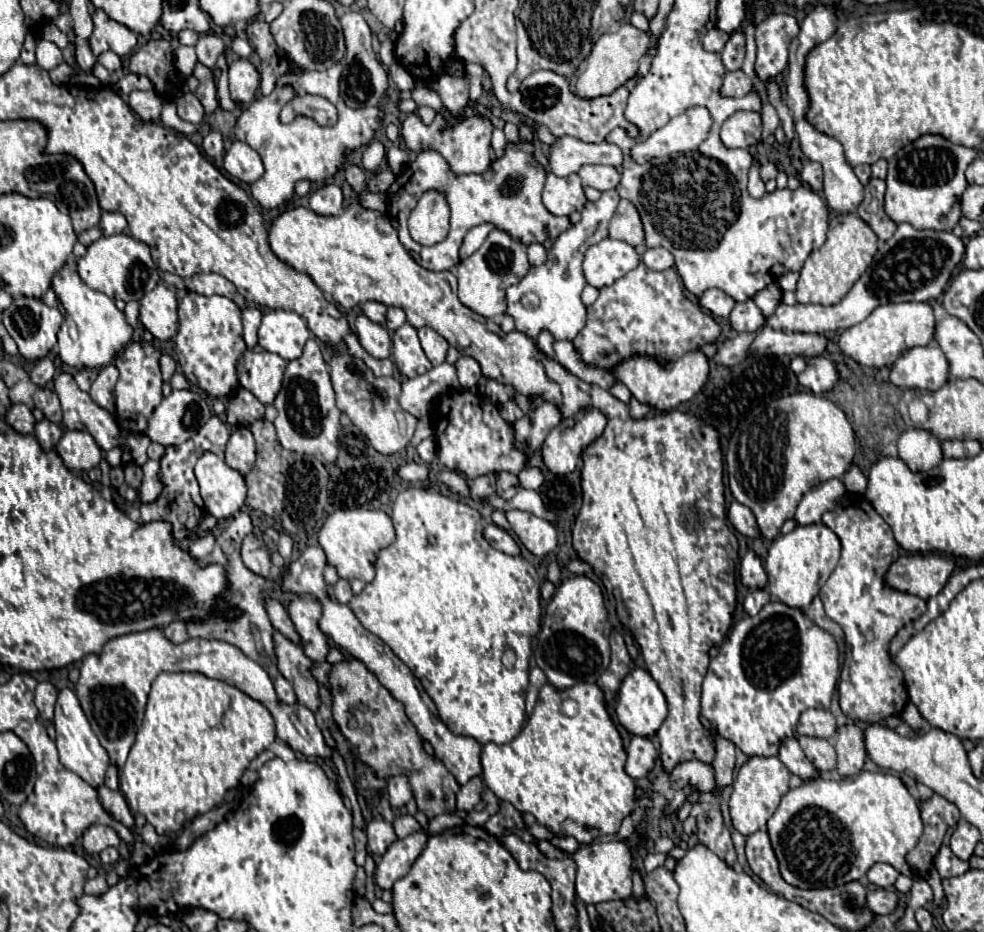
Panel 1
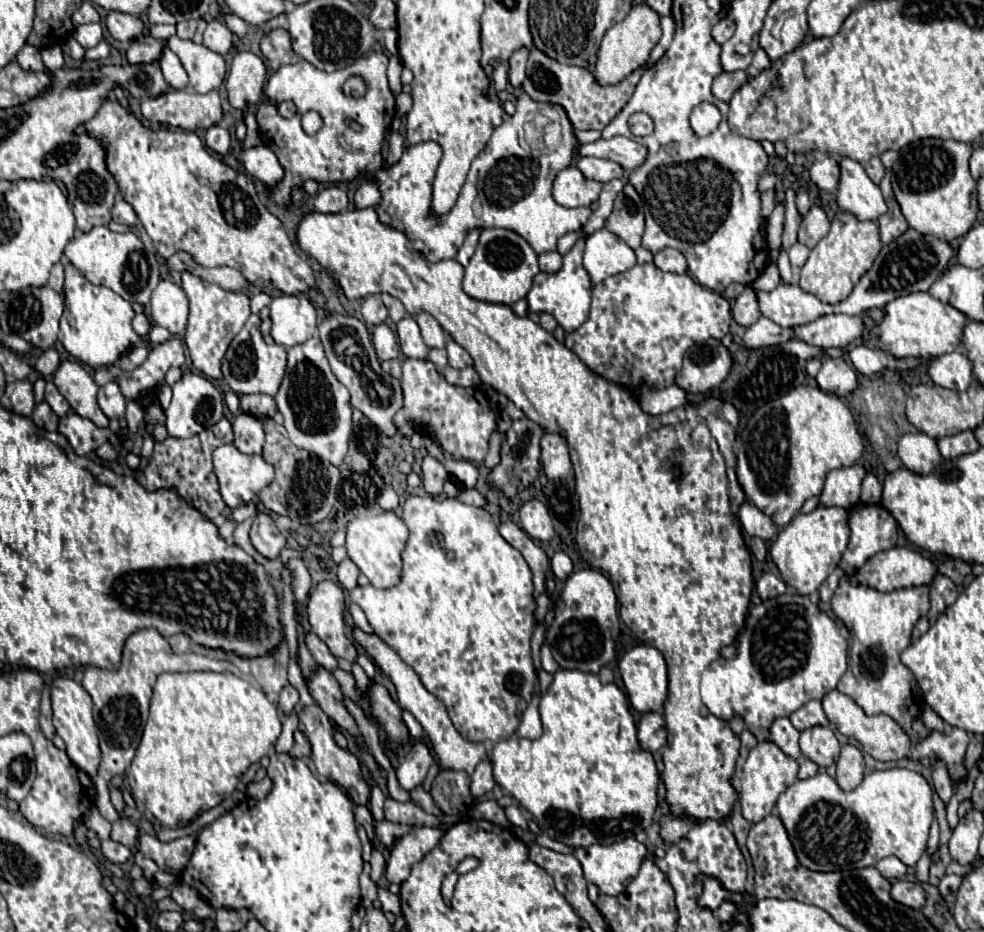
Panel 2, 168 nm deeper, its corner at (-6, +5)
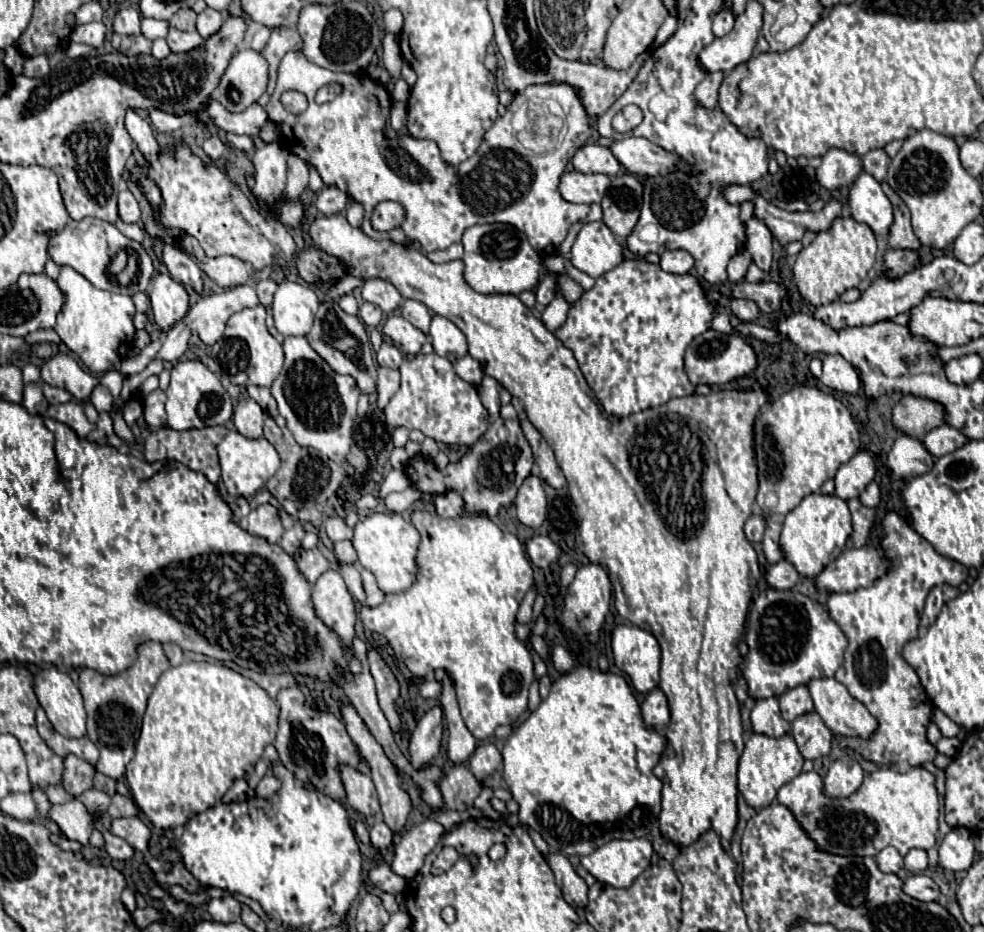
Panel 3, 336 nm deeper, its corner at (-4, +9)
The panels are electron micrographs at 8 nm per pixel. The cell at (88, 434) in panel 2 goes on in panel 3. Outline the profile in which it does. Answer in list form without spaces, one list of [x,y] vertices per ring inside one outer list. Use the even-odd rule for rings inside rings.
[[[69,401],[63,405],[49,405],[47,417],[53,417],[53,419],[69,425],[79,437],[87,437],[89,431],[95,429],[95,425],[87,421],[87,417],[83,413],[83,405],[75,403],[75,401]]]

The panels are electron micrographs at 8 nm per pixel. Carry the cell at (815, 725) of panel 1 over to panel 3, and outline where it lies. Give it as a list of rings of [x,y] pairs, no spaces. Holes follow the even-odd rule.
[[[803,685],[781,693],[777,699],[779,699],[779,707],[783,711],[783,719],[789,723],[793,723],[799,715],[813,711],[811,695],[809,695],[807,687],[803,687]]]

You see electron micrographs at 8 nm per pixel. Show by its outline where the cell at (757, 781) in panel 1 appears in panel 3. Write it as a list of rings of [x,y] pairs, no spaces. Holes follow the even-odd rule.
[[[753,733],[749,737],[749,741],[745,743],[743,755],[739,759],[737,787],[739,787],[741,795],[745,797],[747,805],[761,809],[761,807],[767,807],[775,799],[777,789],[781,785],[789,783],[791,779],[795,779],[801,773],[801,767],[803,767],[803,757],[795,745],[795,739],[789,733],[783,737],[767,737],[767,735]]]

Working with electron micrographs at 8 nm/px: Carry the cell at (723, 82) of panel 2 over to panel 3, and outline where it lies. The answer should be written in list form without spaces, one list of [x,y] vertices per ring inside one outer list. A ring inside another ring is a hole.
[[[721,71],[707,73],[707,77],[695,89],[695,99],[699,101],[699,105],[703,105],[705,109],[715,109],[717,107],[717,93],[719,93],[721,81],[723,81]]]

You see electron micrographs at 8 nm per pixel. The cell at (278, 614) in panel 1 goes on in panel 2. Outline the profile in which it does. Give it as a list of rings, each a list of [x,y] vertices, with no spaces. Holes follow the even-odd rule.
[[[307,633],[307,635],[305,635],[305,645],[307,645],[307,649],[309,649],[311,655],[313,655],[313,659],[315,659],[319,665],[323,665],[323,667],[329,669],[329,671],[333,671],[333,669],[337,667],[337,659],[329,653],[327,645],[325,645],[315,633]]]

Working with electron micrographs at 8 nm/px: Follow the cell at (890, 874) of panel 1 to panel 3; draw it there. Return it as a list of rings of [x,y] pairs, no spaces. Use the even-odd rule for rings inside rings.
[[[885,847],[883,851],[877,853],[877,865],[883,873],[897,873],[903,867],[903,857],[895,847]]]

